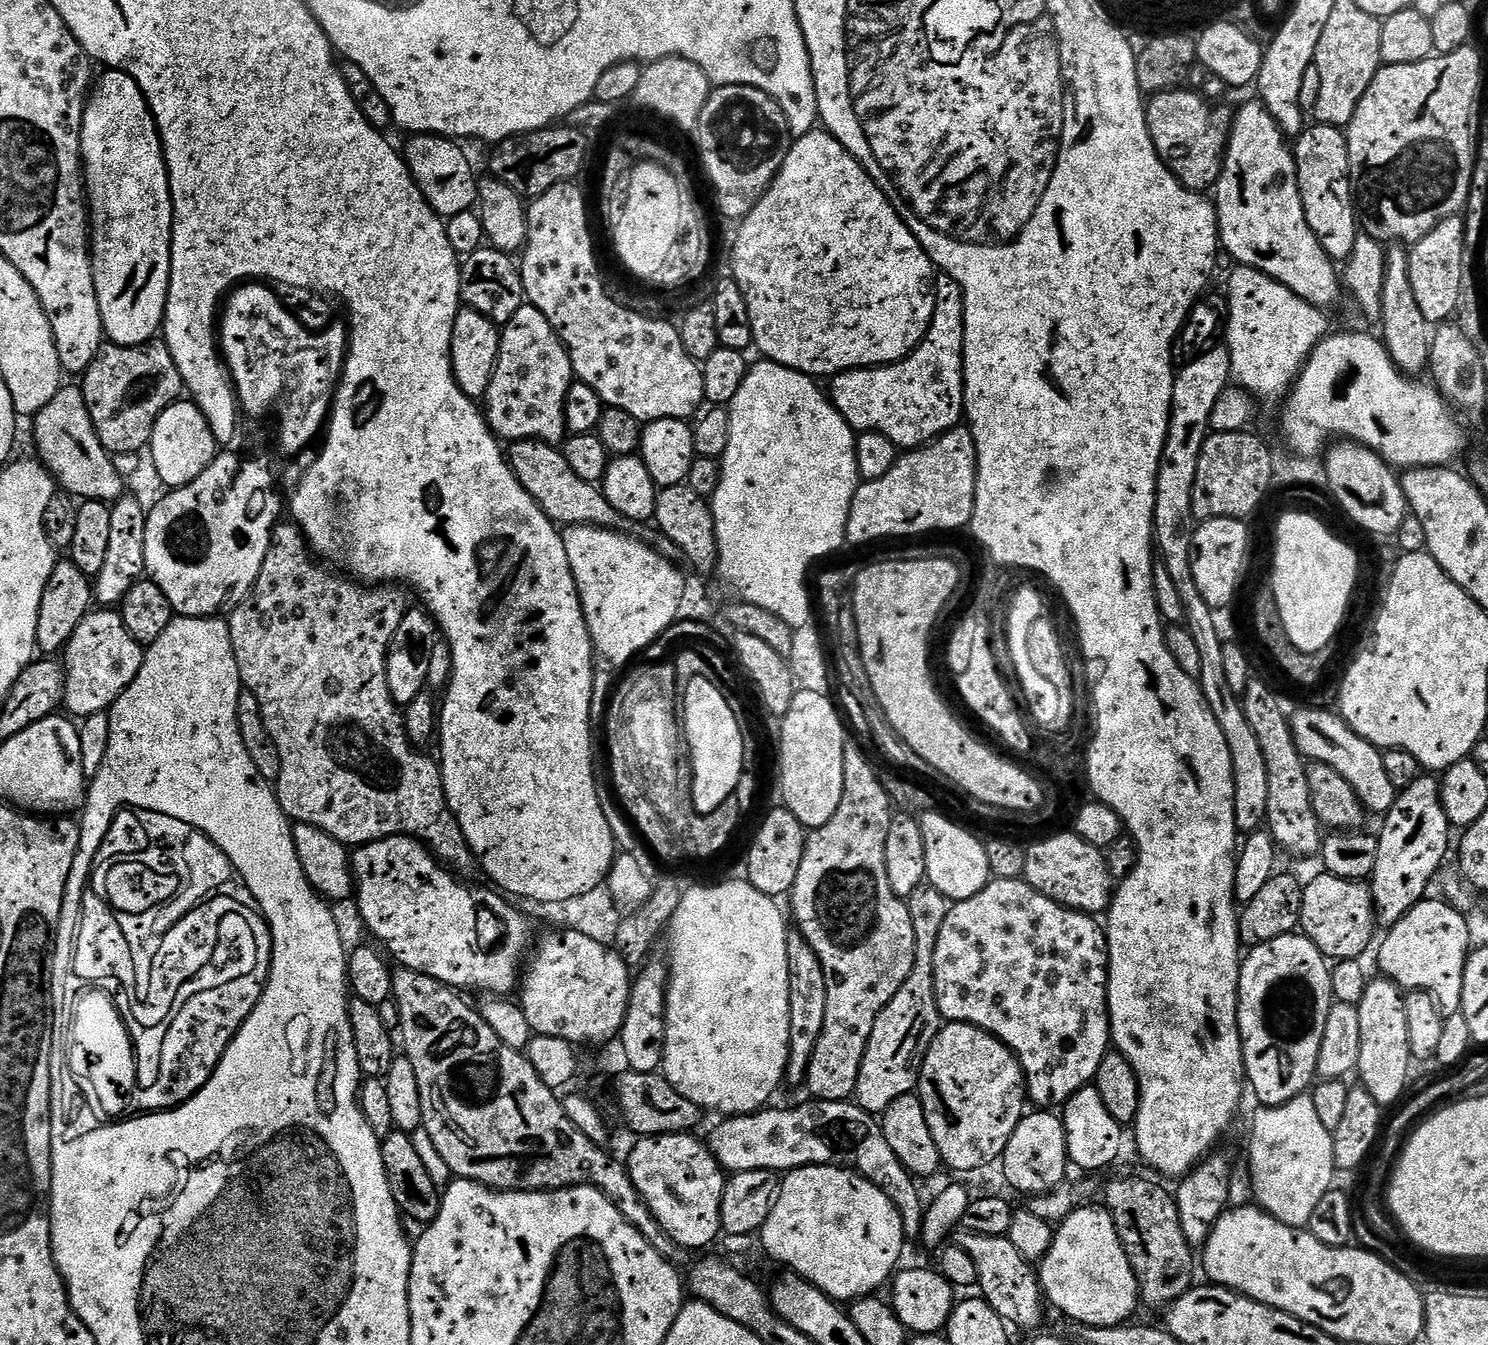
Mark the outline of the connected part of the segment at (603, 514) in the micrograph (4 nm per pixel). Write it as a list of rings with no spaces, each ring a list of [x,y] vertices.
[[[514,440],[507,445],[506,455],[518,482],[522,482],[530,498],[538,502],[540,509],[551,518],[553,524],[592,524],[596,528],[610,528],[613,532],[625,534],[633,531],[633,520],[618,514],[618,510],[614,510],[614,506],[606,502],[600,484],[591,484],[578,478],[578,474],[574,474],[573,468],[567,464],[563,451],[557,445],[541,440]]]

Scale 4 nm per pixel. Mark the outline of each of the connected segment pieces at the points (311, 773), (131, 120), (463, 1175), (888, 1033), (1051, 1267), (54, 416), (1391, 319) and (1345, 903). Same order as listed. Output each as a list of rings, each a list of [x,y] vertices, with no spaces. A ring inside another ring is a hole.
[[[277,523],[276,527],[272,529],[270,550],[266,554],[266,562],[262,562],[262,570],[258,574],[252,593],[242,603],[237,604],[227,617],[230,638],[234,646],[234,658],[238,662],[240,671],[241,685],[247,691],[252,692],[254,698],[258,698],[258,706],[262,710],[266,730],[270,734],[270,738],[274,738],[274,746],[278,746],[280,773],[274,782],[274,791],[276,801],[280,803],[280,809],[289,821],[296,824],[318,826],[318,830],[326,830],[326,834],[330,834],[346,846],[372,844],[376,840],[386,839],[387,836],[410,836],[421,842],[426,842],[432,855],[447,865],[449,869],[455,870],[457,873],[468,872],[472,867],[475,869],[478,861],[468,849],[466,838],[448,805],[439,763],[433,757],[431,760],[430,757],[423,756],[420,753],[423,751],[417,750],[409,742],[404,729],[404,714],[401,705],[397,704],[396,699],[390,694],[390,686],[386,678],[388,648],[392,644],[392,635],[396,633],[406,615],[404,596],[399,592],[401,589],[396,586],[357,586],[345,579],[343,575],[335,576],[334,573],[319,568],[315,564],[317,561],[310,555],[308,542],[304,539],[303,532],[295,523],[284,523]]]
[[[107,69],[95,79],[89,97],[85,101],[83,126],[80,131],[80,154],[82,178],[85,182],[85,197],[90,219],[90,251],[92,253],[92,273],[94,274],[94,290],[98,298],[98,310],[102,314],[104,335],[111,343],[121,344],[129,348],[146,344],[161,331],[164,322],[164,311],[168,301],[168,283],[170,282],[170,262],[172,261],[172,218],[173,202],[172,191],[169,189],[168,168],[164,158],[163,144],[160,141],[153,118],[145,96],[141,92],[136,80],[128,74],[116,69]]]
[[[399,969],[393,973],[392,990],[393,999],[400,1010],[400,1027],[398,1029],[398,1036],[402,1038],[400,1046],[403,1055],[414,1067],[414,1074],[417,1075],[418,1091],[421,1095],[422,1118],[424,1120],[422,1127],[430,1134],[430,1140],[433,1142],[435,1150],[438,1150],[438,1153],[441,1154],[453,1177],[461,1180],[476,1180],[487,1188],[494,1188],[502,1192],[557,1192],[559,1188],[575,1188],[577,1184],[586,1184],[602,1193],[618,1210],[618,1214],[622,1214],[622,1218],[626,1218],[626,1222],[630,1222],[630,1226],[634,1226],[634,1230],[638,1230],[638,1234],[642,1234],[642,1238],[646,1238],[646,1242],[650,1242],[650,1246],[654,1246],[654,1250],[658,1250],[658,1254],[662,1254],[662,1258],[666,1258],[677,1266],[689,1263],[689,1249],[683,1248],[678,1242],[674,1242],[670,1238],[670,1234],[666,1234],[666,1230],[662,1230],[662,1226],[646,1206],[642,1194],[638,1194],[625,1161],[623,1159],[615,1160],[610,1153],[603,1152],[605,1149],[601,1145],[595,1144],[593,1140],[587,1140],[584,1137],[582,1130],[578,1130],[578,1126],[574,1126],[574,1122],[570,1122],[561,1097],[538,1078],[537,1071],[534,1070],[534,1066],[530,1065],[527,1057],[519,1049],[506,1046],[498,1038],[498,1034],[494,1033],[493,1028],[485,1022],[483,1015],[477,1009],[475,1011],[464,1000],[466,998],[463,995],[460,995],[455,989],[449,988],[448,985],[438,982],[437,979],[430,978],[429,975],[408,969]]]
[[[921,886],[906,897],[906,903],[914,922],[914,966],[910,978],[902,984],[902,990],[890,998],[882,1014],[878,1014],[874,1030],[870,1030],[870,1042],[862,1058],[854,1093],[855,1103],[862,1111],[873,1114],[883,1114],[894,1098],[911,1096],[917,1091],[924,1059],[942,1027],[934,990],[934,946],[938,942],[938,930],[942,930],[942,922],[946,922],[950,902],[938,889]]]
[[[1077,1206],[1067,1218],[1059,1221],[1058,1227],[1052,1233],[1052,1245],[1050,1250],[1044,1255],[1044,1259],[1039,1261],[1038,1275],[1040,1277],[1040,1286],[1044,1290],[1047,1303],[1052,1304],[1060,1312],[1065,1312],[1072,1320],[1077,1320],[1077,1325],[1083,1326],[1089,1324],[1090,1326],[1098,1326],[1099,1328],[1109,1328],[1110,1326],[1118,1326],[1119,1324],[1127,1324],[1133,1319],[1132,1316],[1136,1312],[1136,1307],[1141,1307],[1142,1301],[1140,1299],[1140,1287],[1134,1278],[1134,1270],[1130,1266],[1130,1262],[1126,1258],[1126,1250],[1122,1246],[1122,1242],[1118,1238],[1118,1230],[1114,1226],[1114,1218],[1108,1212],[1107,1207],[1099,1206],[1100,1208],[1084,1208],[1084,1206]]]
[[[60,387],[58,394],[54,394],[54,398],[50,398],[50,402],[46,402],[44,409],[36,415],[34,424],[39,459],[69,497],[80,496],[81,501],[116,502],[125,495],[125,477],[121,469],[114,466],[112,456],[102,446],[92,425],[90,410],[86,410],[83,391],[79,387]]]
[[[1392,244],[1387,247],[1386,277],[1382,288],[1382,314],[1379,323],[1382,326],[1380,337],[1384,342],[1384,348],[1390,354],[1396,368],[1404,375],[1416,378],[1423,375],[1429,367],[1432,328],[1428,320],[1423,317],[1422,310],[1419,309],[1418,302],[1414,297],[1414,289],[1410,283],[1408,253],[1407,247],[1402,244]]]
[[[1308,884],[1304,889],[1304,905],[1300,915],[1301,925],[1306,926],[1306,935],[1318,946],[1318,950],[1329,961],[1357,959],[1356,947],[1360,940],[1368,940],[1374,928],[1374,908],[1352,892],[1339,892],[1336,888],[1319,888]]]

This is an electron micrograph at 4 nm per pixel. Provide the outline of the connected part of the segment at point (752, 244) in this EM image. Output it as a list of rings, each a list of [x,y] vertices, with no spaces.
[[[813,130],[793,139],[792,149],[786,154],[772,185],[764,191],[764,196],[754,206],[754,210],[750,210],[750,214],[739,221],[737,228],[740,229],[737,230],[736,241],[732,244],[730,276],[738,282],[742,298],[746,298],[746,306],[750,309],[752,343],[755,351],[761,352],[759,355],[763,359],[792,368],[803,376],[831,378],[839,372],[849,372],[855,368],[879,368],[881,364],[897,364],[911,354],[920,345],[922,337],[928,333],[938,303],[938,291],[932,285],[932,259],[926,254],[918,238],[914,238],[904,219],[894,210],[886,194],[870,178],[867,170],[827,130]]]

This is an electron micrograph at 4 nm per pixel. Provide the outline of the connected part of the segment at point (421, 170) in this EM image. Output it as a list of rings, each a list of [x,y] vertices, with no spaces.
[[[416,134],[409,140],[412,141],[408,149],[403,149],[402,155],[424,201],[441,218],[469,211],[477,203],[478,176],[472,173],[472,164],[467,154],[456,145],[459,143],[435,134]]]

